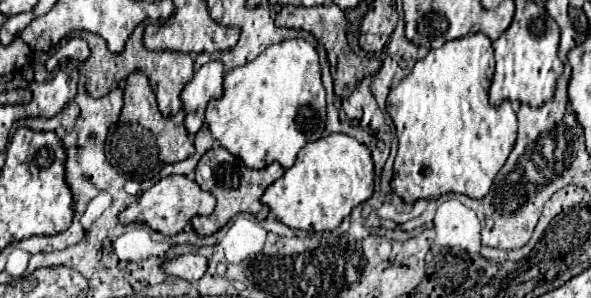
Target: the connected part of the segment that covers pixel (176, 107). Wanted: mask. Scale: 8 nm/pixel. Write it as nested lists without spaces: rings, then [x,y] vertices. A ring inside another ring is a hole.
[[[144,24],[136,26],[136,30],[128,38],[122,54],[112,54],[110,50],[106,50],[106,42],[100,36],[96,36],[92,32],[82,32],[82,38],[90,44],[90,52],[92,52],[90,58],[78,66],[82,76],[84,76],[84,86],[94,98],[100,98],[100,96],[108,94],[110,90],[114,90],[120,84],[124,74],[140,70],[150,80],[150,86],[152,86],[152,90],[156,94],[160,112],[164,116],[178,114],[182,110],[182,102],[180,102],[178,96],[180,96],[182,88],[194,76],[194,62],[192,62],[190,54],[182,54],[182,52],[150,52],[150,50],[146,50],[144,44],[142,44],[142,34],[144,34]]]

